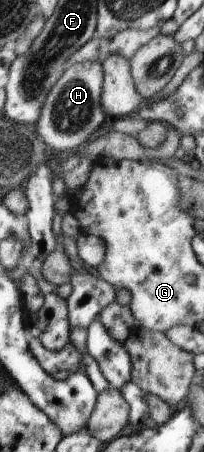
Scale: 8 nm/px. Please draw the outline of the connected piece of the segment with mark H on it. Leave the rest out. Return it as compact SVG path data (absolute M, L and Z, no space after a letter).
M86 60L64 68L61 76L48 90L42 110L39 111L38 123L34 127L34 131L46 147L61 152L75 150L88 142L90 135L107 118L99 98L102 82L101 62Z

